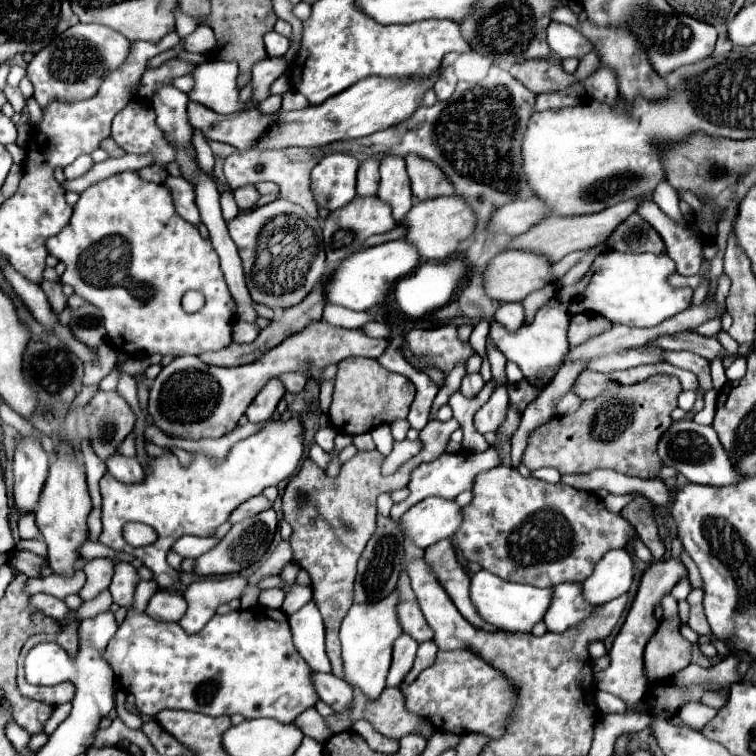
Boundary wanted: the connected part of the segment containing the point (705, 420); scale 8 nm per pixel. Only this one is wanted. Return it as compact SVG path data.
M715 389L707 391L707 393L703 395L703 399L705 399L705 407L693 417L693 421L699 423L699 425L711 425L711 423L713 423L713 417L715 417L715 399L717 399L717 391L715 391Z

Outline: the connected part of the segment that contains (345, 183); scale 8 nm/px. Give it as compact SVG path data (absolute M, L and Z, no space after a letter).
M347 153L325 155L311 171L311 191L319 207L335 211L355 197L359 161Z

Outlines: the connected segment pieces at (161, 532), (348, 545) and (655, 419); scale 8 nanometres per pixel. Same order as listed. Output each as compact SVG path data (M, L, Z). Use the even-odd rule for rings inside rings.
M291 417L287 421L275 419L267 423L259 433L241 439L233 445L227 459L221 465L215 465L205 455L193 455L193 463L185 469L179 465L175 455L163 455L149 459L149 469L145 469L145 483L125 485L113 479L109 473L99 481L103 497L103 533L99 541L115 551L125 551L141 559L155 575L153 579L161 589L169 589L179 581L179 573L173 571L167 563L167 553L175 539L183 535L209 537L213 531L227 521L231 511L241 505L245 499L261 495L269 485L293 475L297 465L303 459L303 421L301 417ZM129 521L139 521L151 525L159 539L153 545L131 547L123 539L123 525Z
M431 419L425 429L419 431L419 441L423 443L419 455L409 459L397 473L383 477L381 475L381 459L379 451L359 451L353 459L343 463L337 479L325 475L311 459L307 459L301 471L291 477L285 495L283 495L283 517L293 527L291 547L293 559L299 567L303 567L313 579L313 601L317 603L325 629L327 629L327 655L333 665L333 675L343 677L343 659L341 659L341 643L339 643L339 625L353 605L353 583L357 575L357 561L377 527L377 497L387 491L403 489L409 483L409 477L415 467L425 461L437 459L437 455L445 453L449 443L449 435L459 429L455 419L437 421Z
M655 375L635 385L619 385L611 381L605 395L583 401L579 411L557 415L535 429L529 437L527 451L523 453L523 463L531 471L553 467L561 475L613 469L623 475L657 479L663 467L657 455L657 439L673 423L671 411L677 407L679 391L681 383L673 375Z

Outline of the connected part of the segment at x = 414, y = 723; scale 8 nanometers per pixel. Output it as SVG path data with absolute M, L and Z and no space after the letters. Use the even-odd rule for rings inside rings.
M385 687L381 697L371 701L365 697L365 719L385 737L401 739L409 733L419 733L425 739L429 739L435 731L433 727L417 719L415 715L409 715L405 711L405 699L401 695L401 689Z

